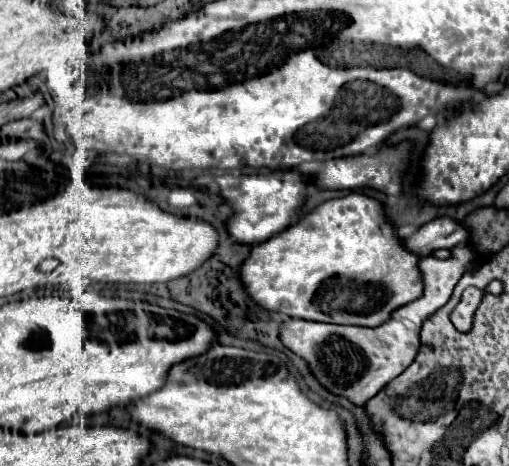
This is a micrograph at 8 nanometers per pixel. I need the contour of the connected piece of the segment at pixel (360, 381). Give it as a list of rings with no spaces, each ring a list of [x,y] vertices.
[[[462,245],[452,249],[452,259],[446,261],[424,257],[418,261],[424,285],[422,295],[416,301],[410,301],[408,305],[396,309],[390,315],[390,319],[384,321],[382,325],[370,329],[370,327],[328,325],[304,319],[286,319],[280,325],[280,341],[286,349],[290,349],[308,363],[310,373],[326,391],[348,399],[352,405],[362,407],[382,387],[386,387],[394,377],[398,377],[402,371],[406,371],[412,365],[420,347],[422,323],[434,311],[438,311],[450,301],[452,291],[462,275],[470,269],[480,267],[480,263],[484,263],[486,259],[488,257],[476,257],[472,249],[464,249]]]

